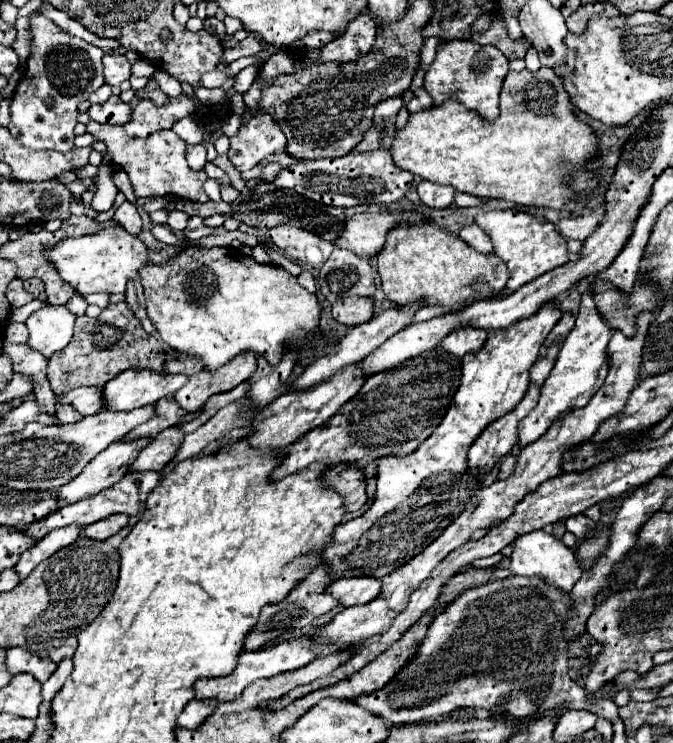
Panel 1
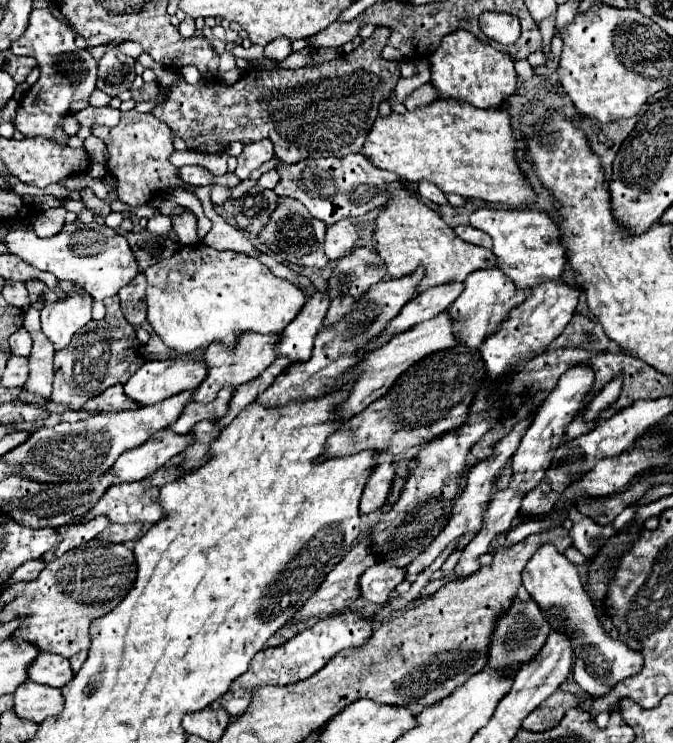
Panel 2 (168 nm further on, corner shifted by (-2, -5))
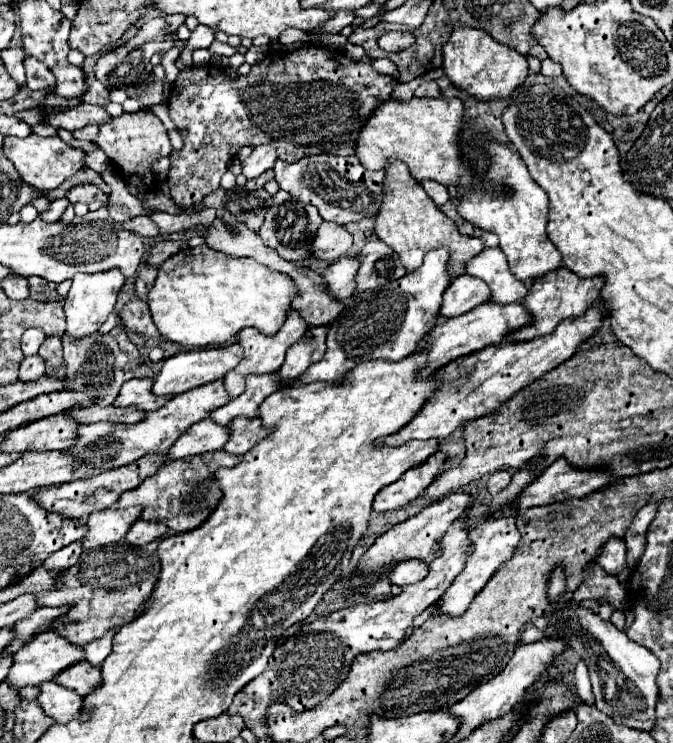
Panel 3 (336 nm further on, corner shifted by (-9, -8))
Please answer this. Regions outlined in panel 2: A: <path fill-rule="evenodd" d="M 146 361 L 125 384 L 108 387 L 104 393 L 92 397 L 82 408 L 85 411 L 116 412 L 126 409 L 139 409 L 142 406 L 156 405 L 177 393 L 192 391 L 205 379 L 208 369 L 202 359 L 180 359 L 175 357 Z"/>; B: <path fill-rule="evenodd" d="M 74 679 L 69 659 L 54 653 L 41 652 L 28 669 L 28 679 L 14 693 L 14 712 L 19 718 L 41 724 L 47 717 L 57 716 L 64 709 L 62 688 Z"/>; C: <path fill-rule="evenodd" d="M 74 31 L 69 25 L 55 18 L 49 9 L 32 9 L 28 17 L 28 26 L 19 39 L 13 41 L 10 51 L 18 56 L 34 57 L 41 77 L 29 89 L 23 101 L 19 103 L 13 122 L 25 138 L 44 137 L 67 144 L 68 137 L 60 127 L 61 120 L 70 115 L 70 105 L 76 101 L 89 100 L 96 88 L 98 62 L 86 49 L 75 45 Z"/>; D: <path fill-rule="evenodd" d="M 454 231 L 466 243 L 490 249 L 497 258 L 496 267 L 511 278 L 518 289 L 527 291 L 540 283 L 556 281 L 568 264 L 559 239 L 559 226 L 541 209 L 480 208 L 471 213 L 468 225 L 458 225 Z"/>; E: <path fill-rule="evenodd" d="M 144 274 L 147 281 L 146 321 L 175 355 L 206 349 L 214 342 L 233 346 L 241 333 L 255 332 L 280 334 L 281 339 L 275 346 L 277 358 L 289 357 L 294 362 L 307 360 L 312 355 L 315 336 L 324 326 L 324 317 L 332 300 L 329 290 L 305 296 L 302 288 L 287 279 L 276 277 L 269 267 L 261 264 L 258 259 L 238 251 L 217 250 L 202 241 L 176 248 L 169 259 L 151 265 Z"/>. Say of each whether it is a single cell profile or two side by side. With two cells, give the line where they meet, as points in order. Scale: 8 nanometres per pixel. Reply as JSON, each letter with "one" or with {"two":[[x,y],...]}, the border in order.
{"A":{"two":[[124,384],[124,393],[141,406]]},"B":{"two":[[28,677],[35,682],[61,688]]},"C":"one","D":{"two":[[468,224],[479,228],[489,235],[491,249]]},"E":{"two":[[306,296],[297,314],[279,333]]}}

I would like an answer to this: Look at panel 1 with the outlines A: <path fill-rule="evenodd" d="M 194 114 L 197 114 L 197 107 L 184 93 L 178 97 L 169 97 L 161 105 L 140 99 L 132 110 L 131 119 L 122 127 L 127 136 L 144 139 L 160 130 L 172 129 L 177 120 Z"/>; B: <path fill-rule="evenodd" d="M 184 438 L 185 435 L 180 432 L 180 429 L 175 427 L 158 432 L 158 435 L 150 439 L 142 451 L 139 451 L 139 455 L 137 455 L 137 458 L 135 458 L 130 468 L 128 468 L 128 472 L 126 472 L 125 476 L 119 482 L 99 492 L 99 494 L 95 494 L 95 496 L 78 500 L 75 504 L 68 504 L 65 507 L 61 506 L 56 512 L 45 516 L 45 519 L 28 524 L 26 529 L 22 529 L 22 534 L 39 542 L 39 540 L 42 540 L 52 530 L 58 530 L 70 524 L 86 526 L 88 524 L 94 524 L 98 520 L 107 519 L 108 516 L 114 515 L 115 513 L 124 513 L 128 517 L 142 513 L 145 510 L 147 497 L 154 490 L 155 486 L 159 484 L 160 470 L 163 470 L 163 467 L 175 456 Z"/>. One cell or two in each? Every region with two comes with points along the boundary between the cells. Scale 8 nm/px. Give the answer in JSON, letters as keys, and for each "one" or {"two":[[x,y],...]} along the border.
{"A":"one","B":{"two":[[128,471],[156,470],[159,472]]}}

